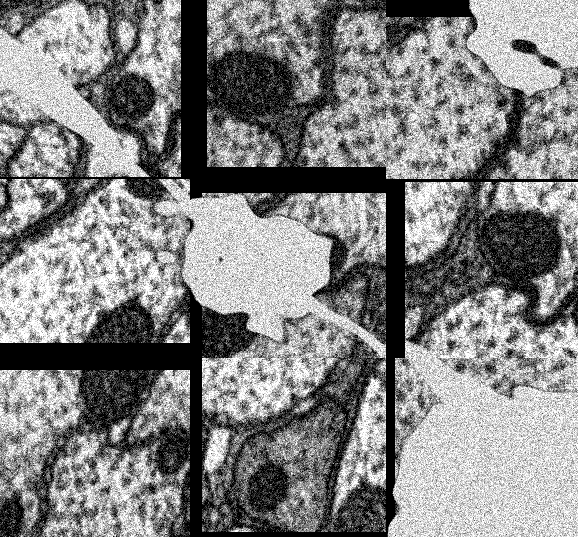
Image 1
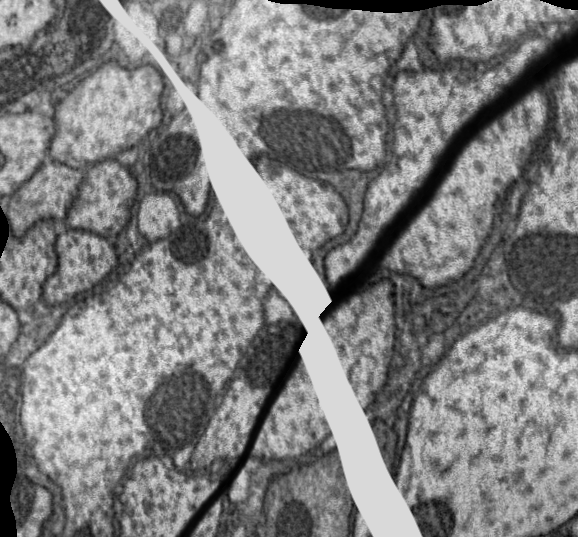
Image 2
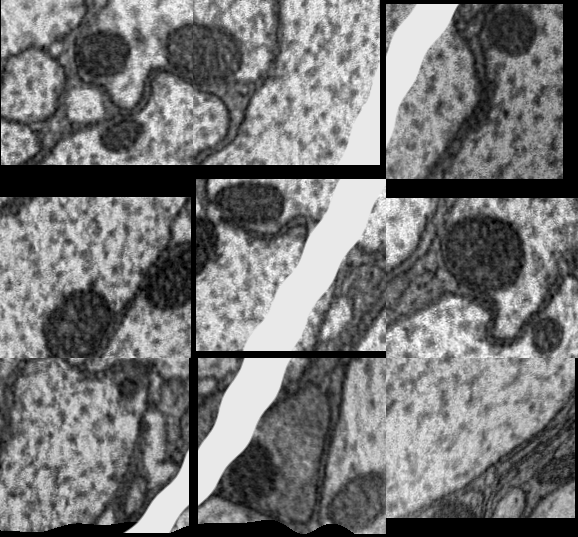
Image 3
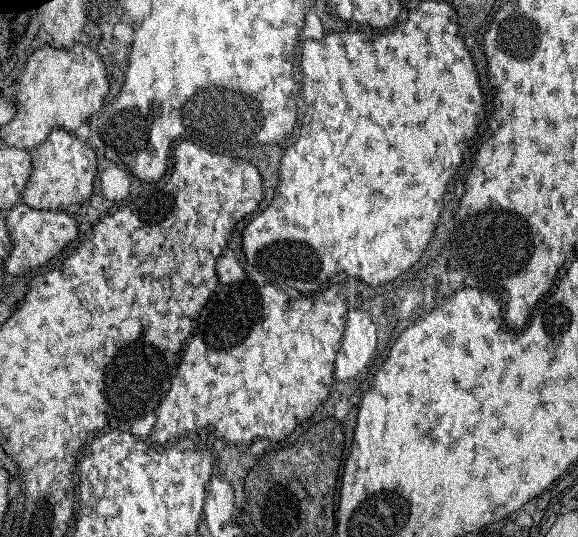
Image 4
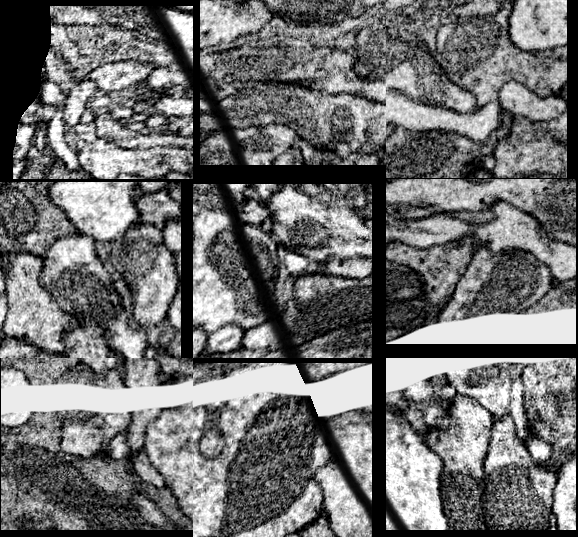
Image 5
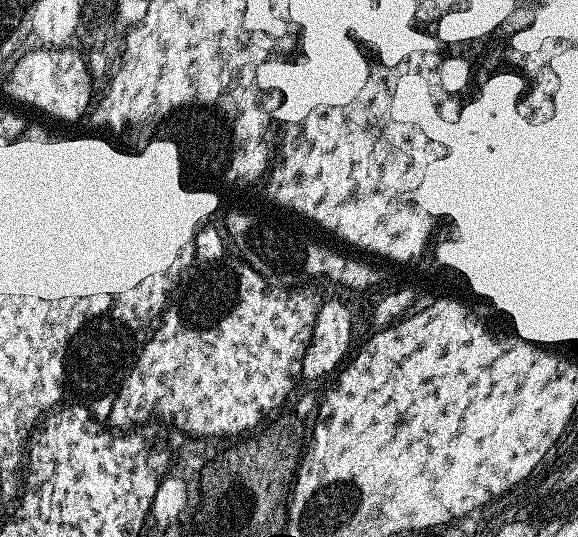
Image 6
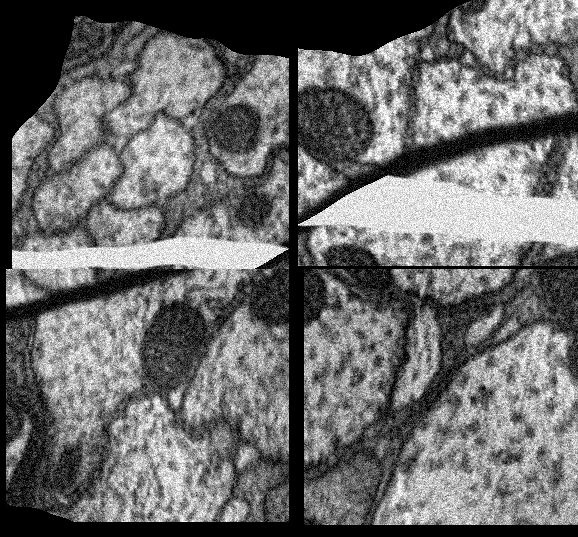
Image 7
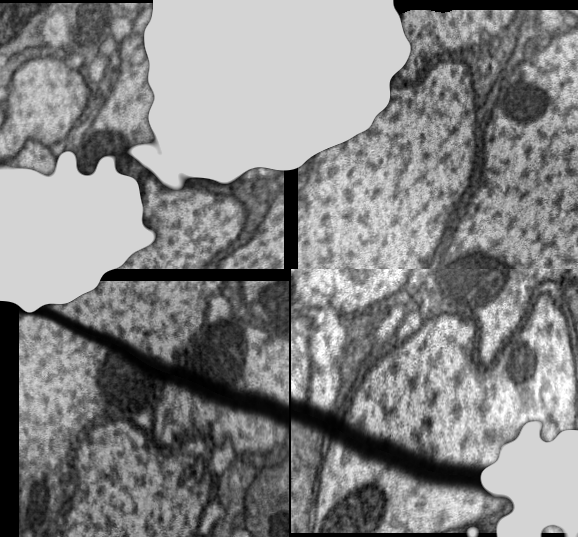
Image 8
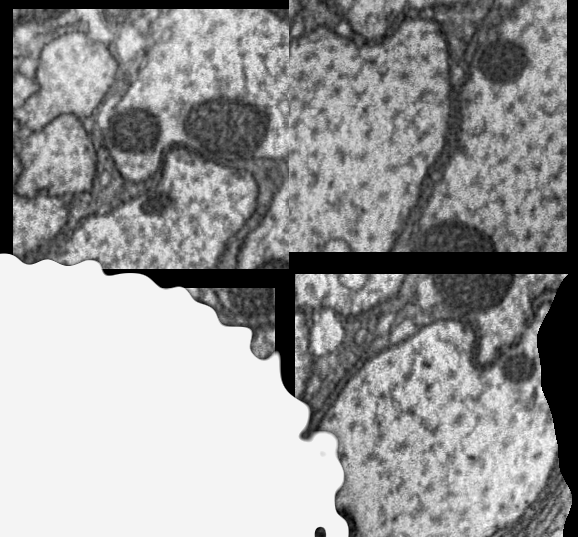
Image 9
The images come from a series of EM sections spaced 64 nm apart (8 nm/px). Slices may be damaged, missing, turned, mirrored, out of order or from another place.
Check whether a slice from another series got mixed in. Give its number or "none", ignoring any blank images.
5

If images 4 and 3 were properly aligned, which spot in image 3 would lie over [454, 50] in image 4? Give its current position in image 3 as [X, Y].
[449, 40]

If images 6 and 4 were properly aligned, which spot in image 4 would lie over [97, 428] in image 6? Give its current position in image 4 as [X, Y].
[143, 449]

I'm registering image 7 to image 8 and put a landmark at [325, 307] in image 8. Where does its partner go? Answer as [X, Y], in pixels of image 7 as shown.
[422, 298]

